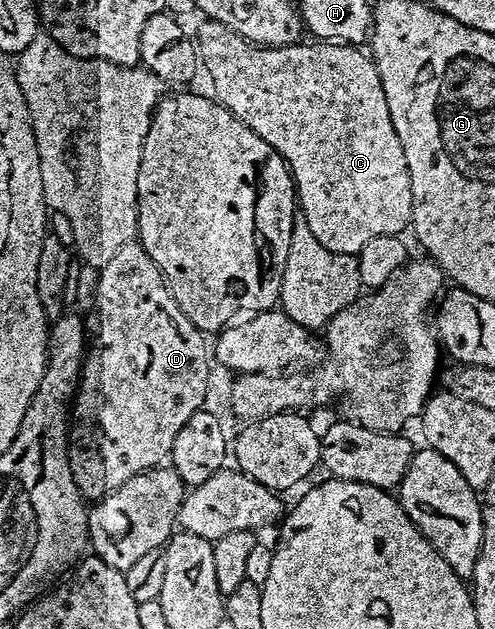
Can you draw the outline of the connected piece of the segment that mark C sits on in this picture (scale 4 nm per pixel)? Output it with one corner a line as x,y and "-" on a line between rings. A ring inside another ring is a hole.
203,19
201,23
198,32
196,31
196,43
201,67
204,72
206,68
211,82
214,83
215,93
213,92
213,95
218,103
224,105
237,120
247,124
256,134
260,134
260,138
264,138
264,142
268,142
268,146
274,149
286,167
290,169
290,175
294,181
297,207
320,245
335,254
356,254
362,249
364,242
368,242
368,238
401,233
401,228
410,224
412,186
408,178
408,162
404,162
404,146
400,146
400,138
396,138
396,126
392,126
392,114
388,114
384,86
380,86
380,74
376,70
373,59
361,47
341,42
310,42
314,44
299,42
297,44
281,44
278,48
259,46
250,43
228,26
215,20

